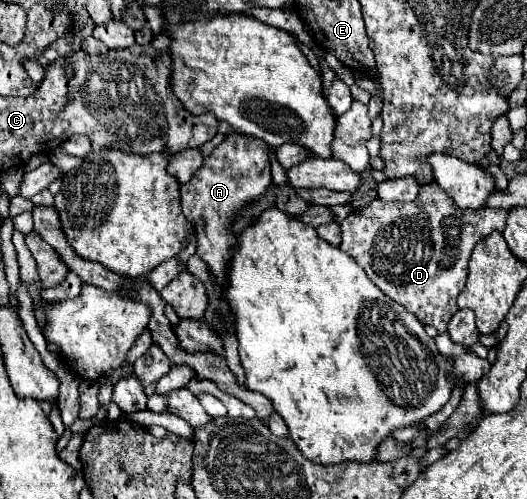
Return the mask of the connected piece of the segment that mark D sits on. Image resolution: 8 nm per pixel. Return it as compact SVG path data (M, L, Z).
M428 183L420 189L420 195L412 203L400 201L380 201L378 197L370 201L364 209L352 211L342 223L342 243L340 249L348 253L366 271L368 279L382 289L388 297L402 303L412 311L424 325L434 325L438 333L444 333L448 321L458 311L456 299L466 285L468 259L474 245L490 235L492 231L502 231L508 211L504 209L460 209L436 183Z

